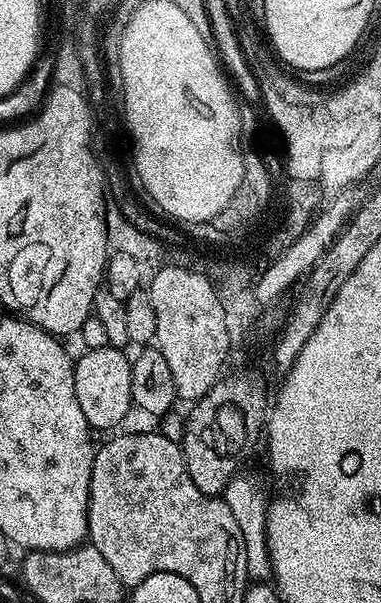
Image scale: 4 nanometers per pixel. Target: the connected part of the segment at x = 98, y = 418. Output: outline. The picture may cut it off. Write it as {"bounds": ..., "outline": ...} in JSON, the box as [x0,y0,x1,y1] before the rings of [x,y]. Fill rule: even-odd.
{"bounds":[74,345,132,430],"outline":[[[105,345],[99,349],[86,349],[82,358],[74,361],[76,399],[84,419],[88,419],[91,430],[114,429],[129,413],[132,413],[132,364],[121,348]]]}

